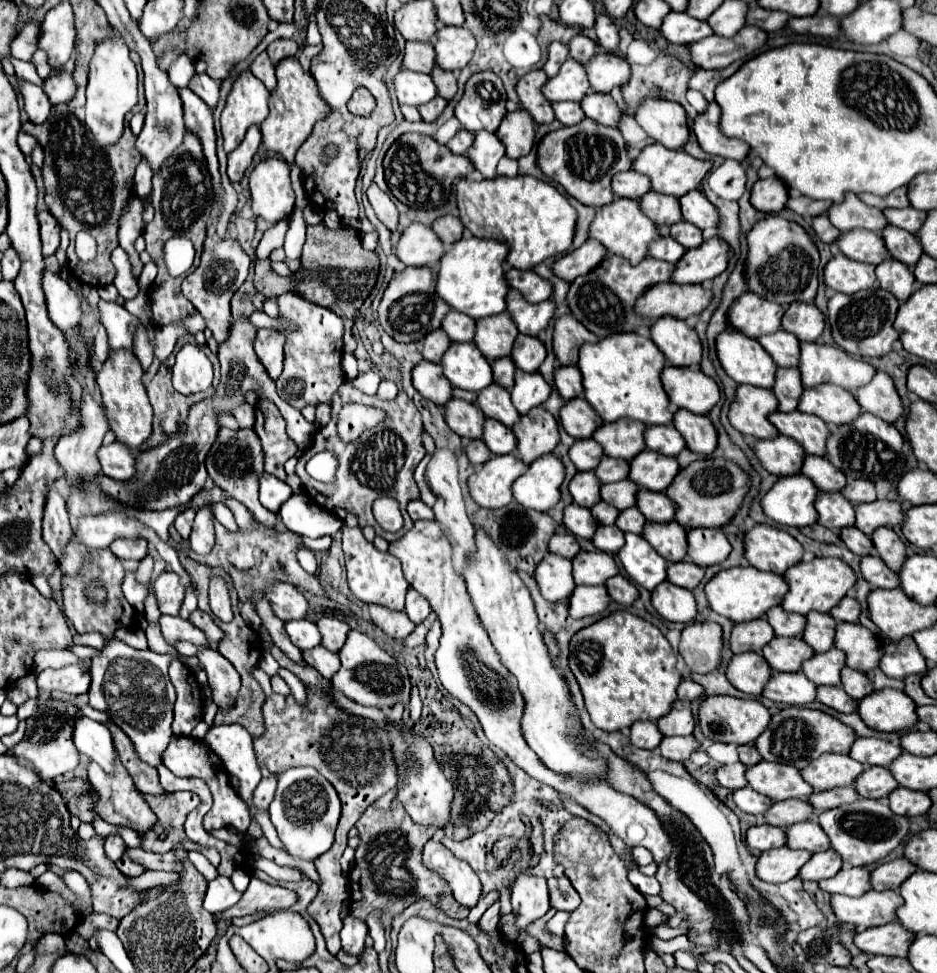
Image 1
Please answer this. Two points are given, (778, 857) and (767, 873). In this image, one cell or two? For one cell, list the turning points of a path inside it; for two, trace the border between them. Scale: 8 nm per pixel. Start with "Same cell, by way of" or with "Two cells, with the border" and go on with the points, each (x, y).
Same cell, by way of (779, 870)

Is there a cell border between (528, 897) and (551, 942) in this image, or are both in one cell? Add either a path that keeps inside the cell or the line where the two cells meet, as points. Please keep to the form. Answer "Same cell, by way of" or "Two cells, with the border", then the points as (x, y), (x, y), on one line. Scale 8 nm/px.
Two cells, with the border (540, 943), (536, 938), (533, 938), (526, 931), (526, 927), (528, 925), (531, 925), (537, 919), (544, 916), (548, 912), (550, 907)

